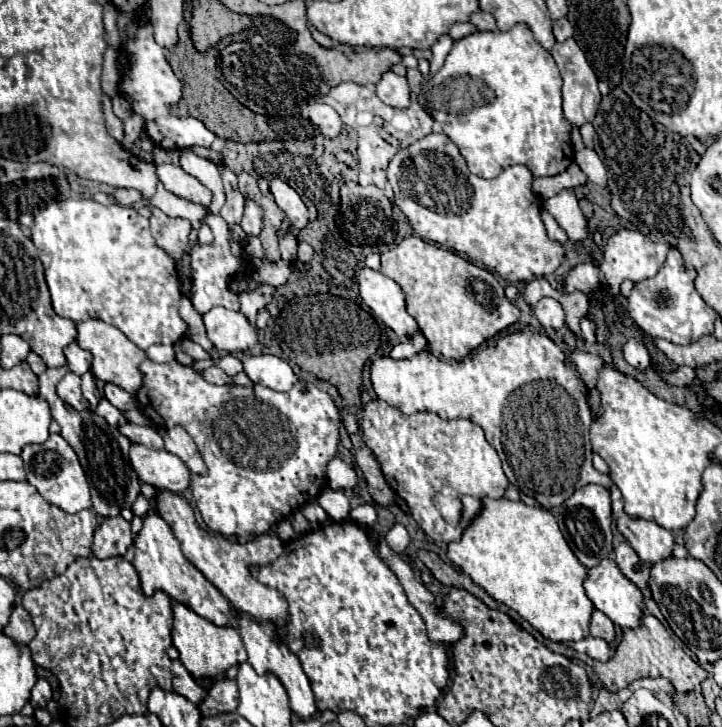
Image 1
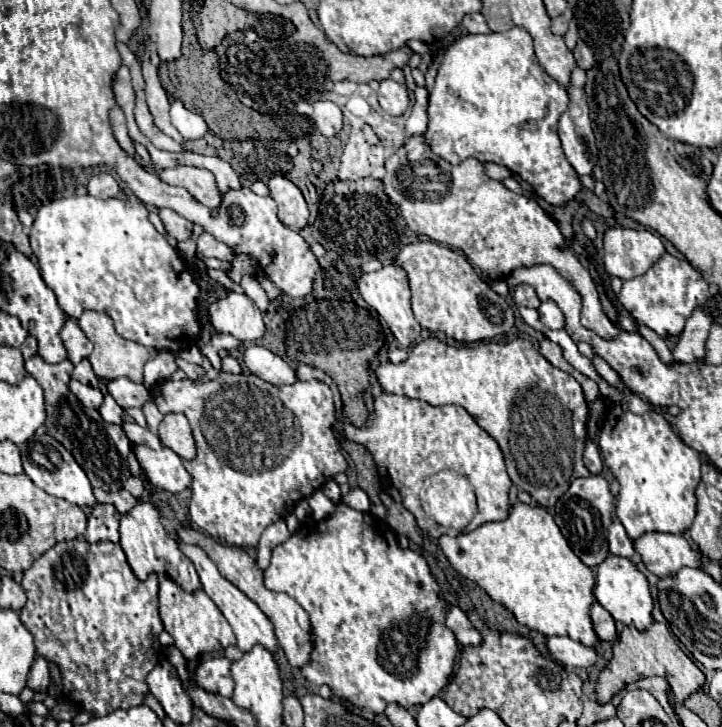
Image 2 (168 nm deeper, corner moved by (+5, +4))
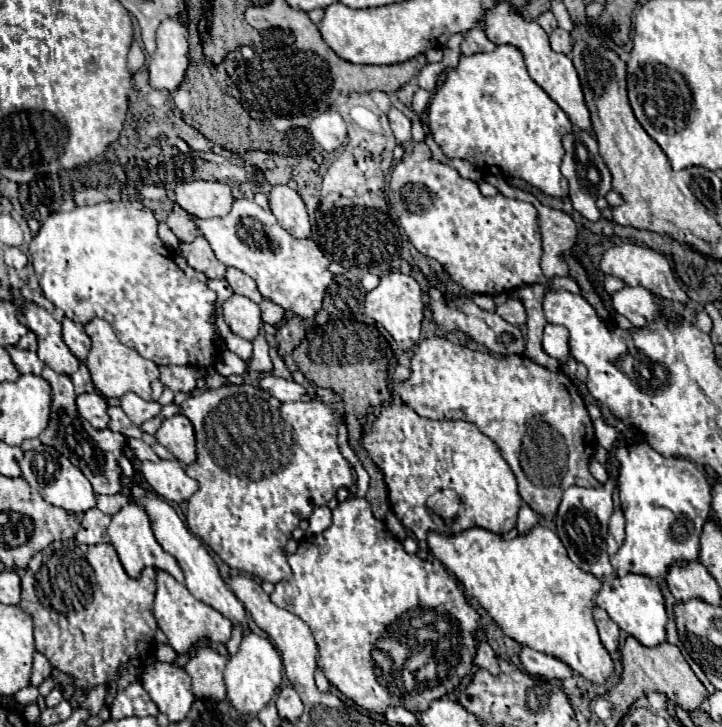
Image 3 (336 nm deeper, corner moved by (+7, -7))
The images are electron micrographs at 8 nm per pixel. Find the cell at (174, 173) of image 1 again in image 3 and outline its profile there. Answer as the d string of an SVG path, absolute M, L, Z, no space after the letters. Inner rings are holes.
M204 180L180 182L174 194L178 206L196 218L226 216L234 202L230 186L220 182L204 182Z

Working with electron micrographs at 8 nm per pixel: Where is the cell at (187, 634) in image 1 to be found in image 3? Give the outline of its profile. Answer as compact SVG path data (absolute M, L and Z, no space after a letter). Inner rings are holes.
M156 570L156 600L154 600L154 618L160 626L160 630L168 636L170 646L178 652L184 654L188 652L194 644L198 644L200 640L208 640L208 642L222 642L226 644L232 632L232 622L222 616L218 610L214 610L212 606L196 600L186 586L182 586L180 582L176 582L168 572L164 570Z

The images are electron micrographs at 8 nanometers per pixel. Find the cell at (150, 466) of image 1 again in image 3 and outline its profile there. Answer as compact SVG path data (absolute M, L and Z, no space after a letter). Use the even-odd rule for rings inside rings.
M178 460L144 462L142 476L148 486L168 502L180 504L198 490L198 482L184 472L184 466Z

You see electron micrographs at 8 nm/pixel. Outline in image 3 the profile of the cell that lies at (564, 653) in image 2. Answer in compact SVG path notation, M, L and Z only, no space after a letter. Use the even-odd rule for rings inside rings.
M522 646L518 656L520 656L524 670L530 676L540 676L540 678L546 678L546 680L552 680L552 678L564 680L564 678L570 678L574 674L562 660L552 658L548 654L542 654L538 650L526 648L526 646Z

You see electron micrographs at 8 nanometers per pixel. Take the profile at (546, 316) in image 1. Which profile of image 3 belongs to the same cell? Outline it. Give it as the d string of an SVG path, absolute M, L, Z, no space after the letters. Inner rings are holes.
M546 324L542 348L548 356L552 356L560 364L564 364L568 360L568 330L564 326Z

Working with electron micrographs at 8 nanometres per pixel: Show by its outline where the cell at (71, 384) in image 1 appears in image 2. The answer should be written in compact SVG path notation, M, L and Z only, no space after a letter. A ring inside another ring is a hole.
M70 379L70 391L80 399L82 405L86 407L100 407L102 403L102 393L100 389L94 389L94 387L88 387L88 385L82 385L80 381L76 379Z

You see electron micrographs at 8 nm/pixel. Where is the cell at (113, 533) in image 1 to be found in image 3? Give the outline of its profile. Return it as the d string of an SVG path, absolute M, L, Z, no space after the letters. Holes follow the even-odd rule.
M90 508L84 512L84 518L80 522L80 530L76 532L76 540L82 544L100 544L108 542L106 528L110 524L110 516L100 512L98 508Z

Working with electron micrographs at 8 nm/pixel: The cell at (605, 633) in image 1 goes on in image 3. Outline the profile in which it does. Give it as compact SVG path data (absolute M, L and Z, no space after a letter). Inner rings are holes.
M600 606L594 608L594 618L596 618L598 630L600 630L600 640L602 640L602 644L606 646L606 650L608 650L610 654L616 652L618 640L620 640L620 628L608 618L608 614L606 614Z

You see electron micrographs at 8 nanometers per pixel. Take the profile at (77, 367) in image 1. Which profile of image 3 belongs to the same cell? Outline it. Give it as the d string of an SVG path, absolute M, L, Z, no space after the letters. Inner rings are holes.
M68 318L62 320L62 338L66 342L66 346L84 362L88 352L90 352L90 338L84 332L82 324L76 324Z

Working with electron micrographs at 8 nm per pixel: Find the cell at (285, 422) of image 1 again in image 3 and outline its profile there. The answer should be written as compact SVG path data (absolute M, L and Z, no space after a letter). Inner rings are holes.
M242 384L242 386L222 386L218 390L204 390L200 396L194 398L186 398L182 402L182 414L194 424L196 430L196 462L186 466L186 474L194 480L198 480L200 488L198 492L188 500L188 512L186 512L186 522L188 528L194 536L198 536L212 552L216 552L222 562L226 562L232 570L238 570L242 574L252 574L258 576L260 580L268 580L272 584L282 582L282 580L292 580L292 570L288 566L286 560L286 542L292 536L292 530L300 524L302 518L308 518L312 514L314 508L318 506L326 506L338 492L338 488L350 488L354 484L354 476L352 476L352 466L350 462L342 456L340 448L338 448L338 418L334 414L334 410L330 408L330 404L326 402L278 402L276 398L272 398L268 392L254 388L250 384Z

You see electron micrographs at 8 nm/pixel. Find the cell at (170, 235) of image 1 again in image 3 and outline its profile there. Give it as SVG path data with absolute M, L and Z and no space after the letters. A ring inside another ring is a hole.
M174 208L168 218L166 218L166 224L170 226L170 230L178 236L180 242L192 242L200 230L196 228L194 220L192 220L192 214L188 214L186 210L182 208Z

